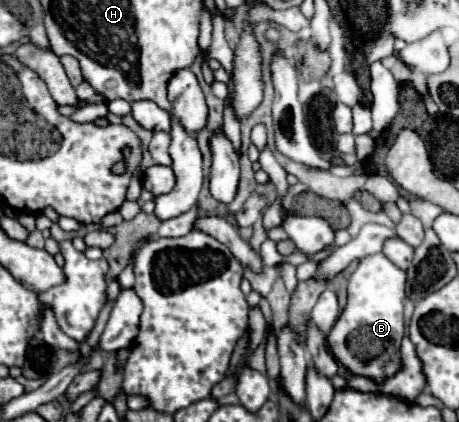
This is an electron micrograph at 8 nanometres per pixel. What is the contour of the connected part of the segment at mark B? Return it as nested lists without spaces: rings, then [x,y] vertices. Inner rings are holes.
[[[385,254],[365,256],[349,278],[349,298],[339,320],[327,334],[327,346],[333,358],[351,374],[383,382],[401,370],[401,340],[405,334],[403,300],[405,270],[397,268]]]

